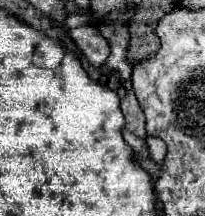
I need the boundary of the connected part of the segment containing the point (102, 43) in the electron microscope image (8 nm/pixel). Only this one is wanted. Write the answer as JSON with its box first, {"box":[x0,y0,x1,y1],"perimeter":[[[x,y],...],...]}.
{"box":[68,25,110,67],"perimeter":[[[84,25],[84,27],[70,29],[68,33],[70,33],[72,41],[82,49],[82,53],[86,55],[86,59],[90,61],[92,67],[100,67],[106,61],[106,57],[110,55],[110,45],[96,27]]]}

